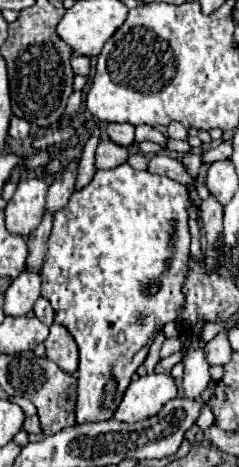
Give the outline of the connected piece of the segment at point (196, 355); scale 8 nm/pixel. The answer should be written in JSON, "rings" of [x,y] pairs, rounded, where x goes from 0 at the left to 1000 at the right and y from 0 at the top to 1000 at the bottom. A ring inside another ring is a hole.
{"rings":[[[833,745],[774,767],[757,844],[791,857],[833,857],[841,839],[866,831],[874,818],[883,818],[883,805],[874,805],[874,779],[858,771],[858,749]]]}

